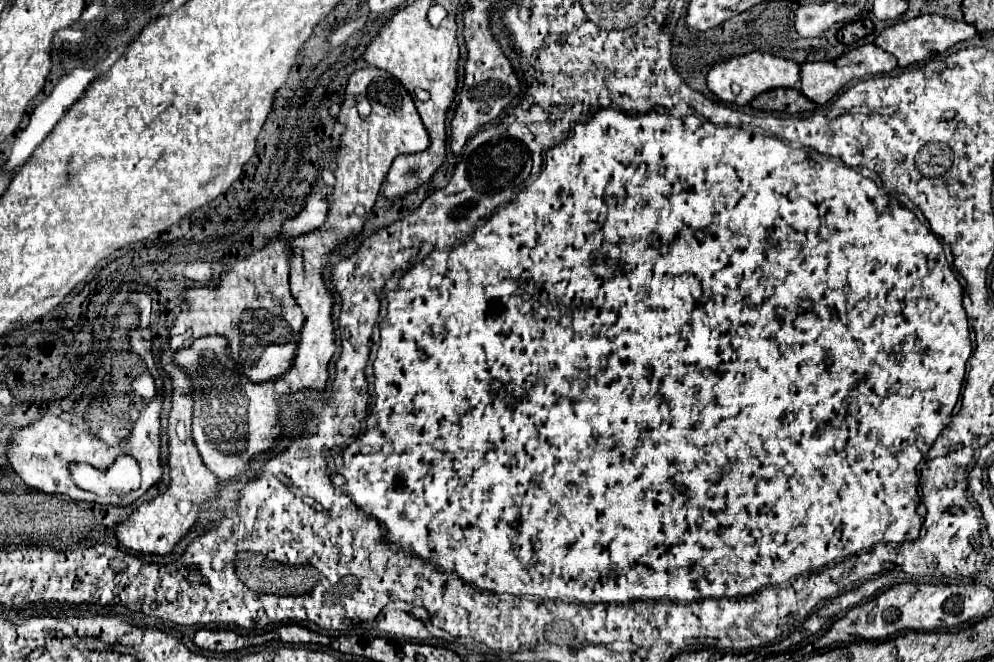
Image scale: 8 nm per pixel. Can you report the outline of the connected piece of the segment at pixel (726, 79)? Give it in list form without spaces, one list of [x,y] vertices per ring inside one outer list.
[[[751,52],[745,56],[735,56],[727,62],[717,64],[707,74],[707,86],[709,90],[719,96],[723,102],[731,102],[737,106],[749,104],[755,96],[773,90],[773,88],[793,88],[799,82],[799,64],[793,60],[785,60],[779,56],[763,54],[763,52]]]

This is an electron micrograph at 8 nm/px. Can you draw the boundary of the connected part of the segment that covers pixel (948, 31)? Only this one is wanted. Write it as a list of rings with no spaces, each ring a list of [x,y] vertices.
[[[925,14],[925,16],[917,16],[913,20],[907,20],[907,22],[897,22],[893,26],[887,26],[875,40],[875,44],[879,48],[883,48],[885,52],[891,52],[899,66],[905,68],[905,66],[911,66],[911,64],[917,64],[917,62],[923,62],[925,58],[929,56],[935,56],[935,54],[943,54],[947,52],[951,46],[955,46],[957,42],[965,42],[969,38],[973,38],[977,34],[975,26],[973,24],[967,24],[967,22],[955,22],[955,20],[949,20],[949,18],[943,18],[943,16],[935,16],[935,14]]]

